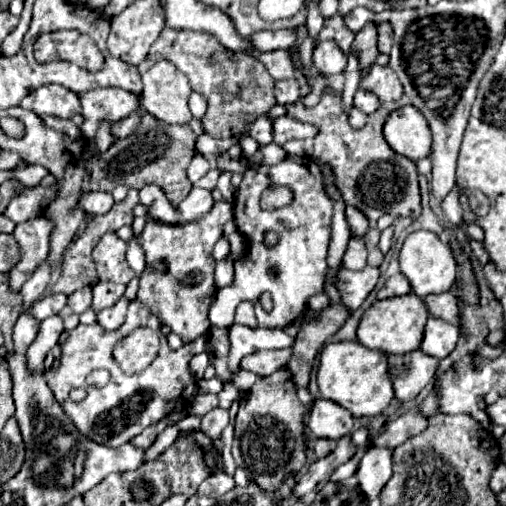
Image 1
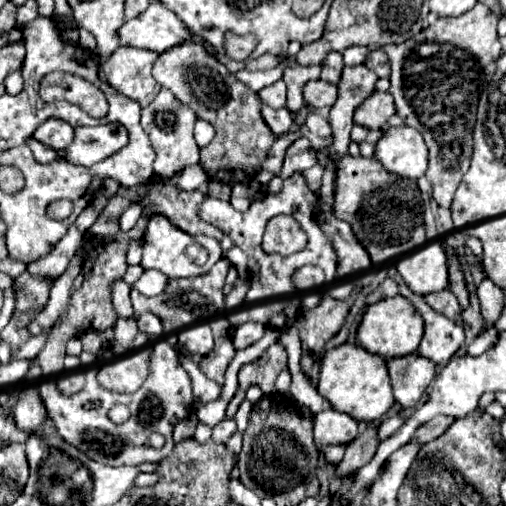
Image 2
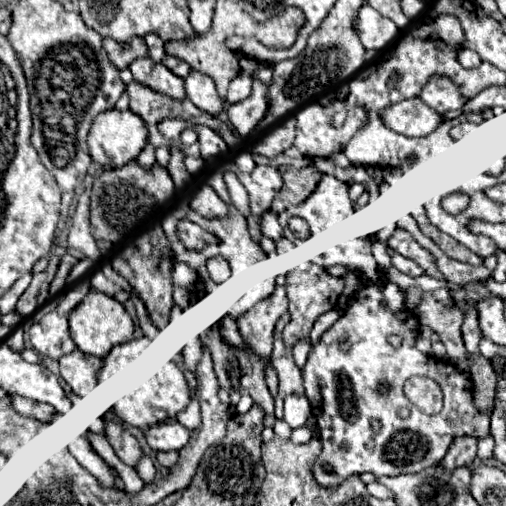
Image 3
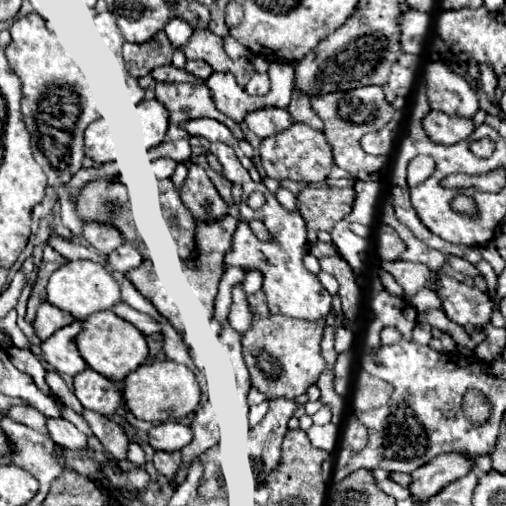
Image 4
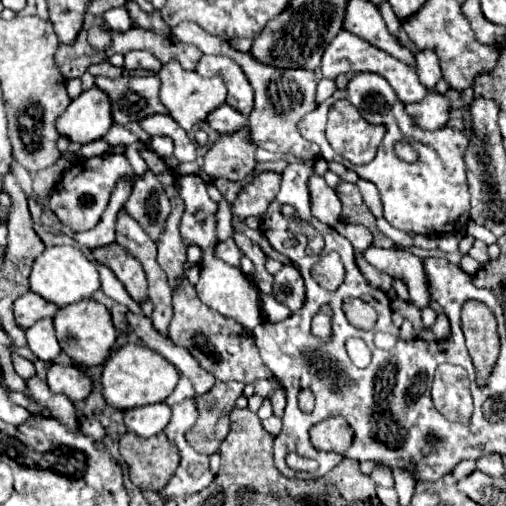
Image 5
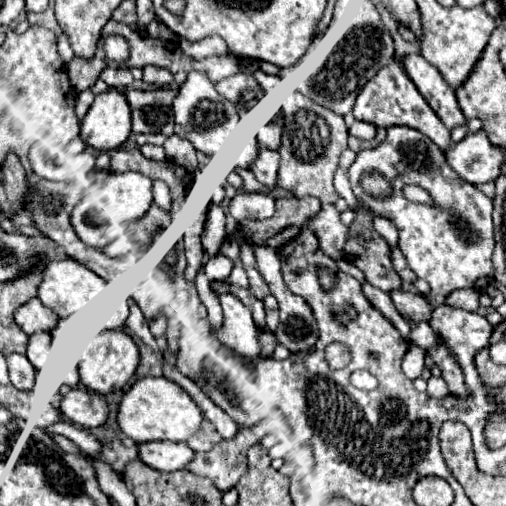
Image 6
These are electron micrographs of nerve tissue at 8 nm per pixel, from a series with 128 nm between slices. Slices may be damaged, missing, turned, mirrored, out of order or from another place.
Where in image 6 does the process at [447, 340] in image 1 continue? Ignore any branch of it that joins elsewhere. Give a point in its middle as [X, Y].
[41, 351]

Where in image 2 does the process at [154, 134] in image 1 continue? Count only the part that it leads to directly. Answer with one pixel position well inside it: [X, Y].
[156, 197]

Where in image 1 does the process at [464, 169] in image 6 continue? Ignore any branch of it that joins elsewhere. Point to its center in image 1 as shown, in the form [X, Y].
[114, 104]

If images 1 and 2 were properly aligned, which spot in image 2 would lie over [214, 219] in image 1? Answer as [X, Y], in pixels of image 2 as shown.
[222, 258]

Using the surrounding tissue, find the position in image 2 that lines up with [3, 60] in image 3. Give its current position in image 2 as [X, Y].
[501, 75]

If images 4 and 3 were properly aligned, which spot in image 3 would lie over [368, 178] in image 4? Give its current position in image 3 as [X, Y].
[325, 159]

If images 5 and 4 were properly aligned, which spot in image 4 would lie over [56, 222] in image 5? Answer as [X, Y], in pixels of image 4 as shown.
[84, 232]

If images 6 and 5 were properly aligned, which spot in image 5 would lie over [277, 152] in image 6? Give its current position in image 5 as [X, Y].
[249, 116]

